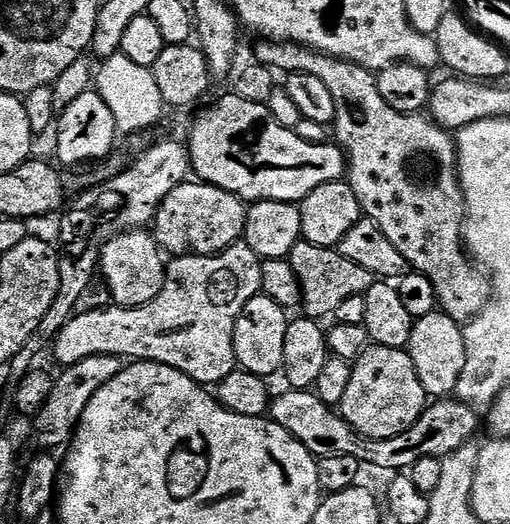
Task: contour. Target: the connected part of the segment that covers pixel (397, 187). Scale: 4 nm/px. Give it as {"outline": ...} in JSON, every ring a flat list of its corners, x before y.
{"outline":[[260,41,256,55,261,64,277,72,310,74,326,84,337,108,340,108,334,122,334,139,346,156,346,181,354,189,354,197,358,197,361,212,377,223,386,237,390,237,390,245,402,253,413,272,430,277,444,314,457,321,475,319,489,304,493,285,465,248,466,208,462,176,458,170,457,140,427,114,403,115,390,109,382,93,378,93,376,75,362,65,323,55,321,51,303,47,300,43,279,41]]}

